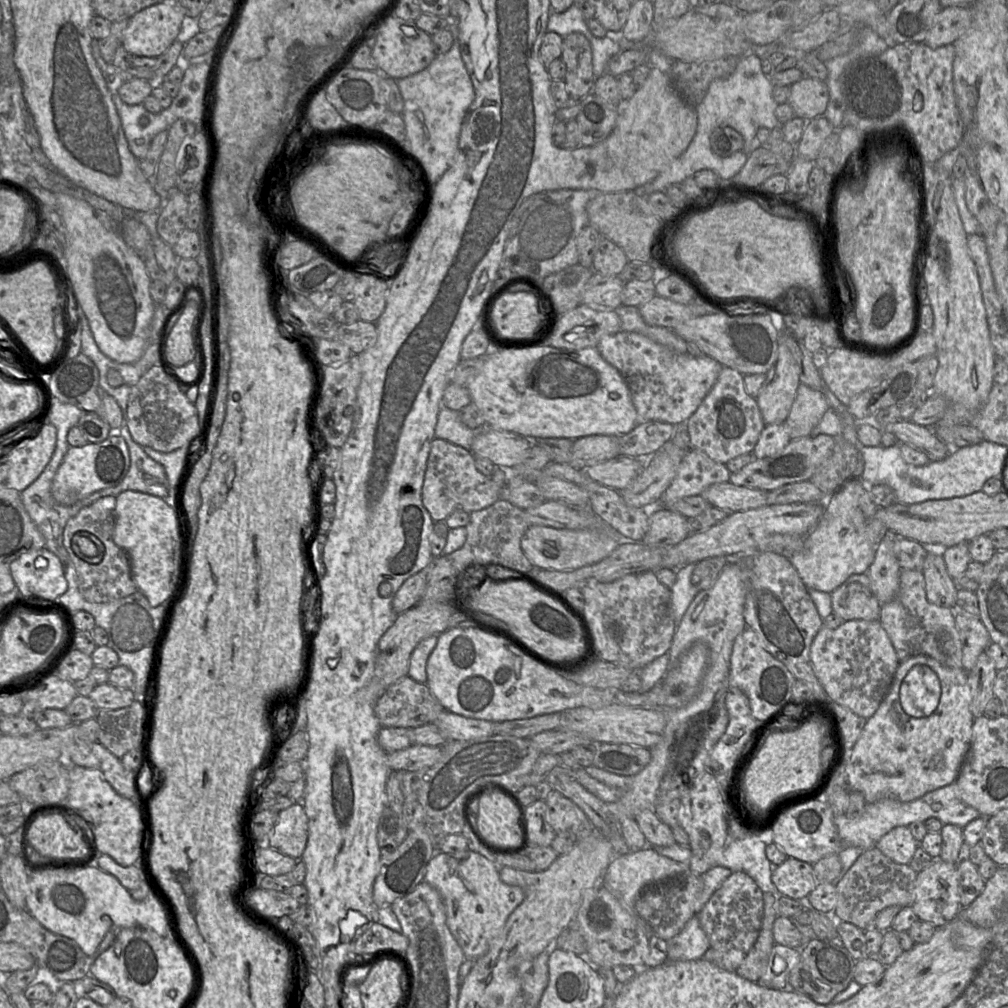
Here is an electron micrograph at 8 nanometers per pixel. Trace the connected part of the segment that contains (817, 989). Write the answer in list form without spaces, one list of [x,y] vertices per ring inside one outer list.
[[[812,939],[800,949],[800,961],[791,971],[787,989],[805,995],[817,1004],[827,1005],[833,998],[844,991],[854,981],[856,961],[842,946]]]

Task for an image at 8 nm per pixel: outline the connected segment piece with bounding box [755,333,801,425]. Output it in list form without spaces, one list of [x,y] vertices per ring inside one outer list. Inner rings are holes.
[[[780,333],[777,361],[765,375],[765,381],[755,398],[765,425],[782,424],[785,422],[800,384],[799,368],[789,348],[781,341]]]

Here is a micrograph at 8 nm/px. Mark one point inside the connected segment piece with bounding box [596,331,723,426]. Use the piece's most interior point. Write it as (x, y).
(666, 386)

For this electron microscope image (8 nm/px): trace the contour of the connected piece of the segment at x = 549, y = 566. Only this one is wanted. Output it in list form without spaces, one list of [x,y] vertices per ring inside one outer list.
[[[531,525],[521,538],[521,549],[523,553],[525,554],[525,556],[527,557],[527,559],[530,561],[530,563],[534,567],[538,567],[540,569],[546,569],[546,570],[553,570],[553,571],[570,571],[570,570],[576,570],[585,566],[589,566],[603,560],[618,547],[621,541],[628,541],[628,540],[621,540],[614,530],[613,531],[568,530],[568,529],[556,529],[553,527],[546,527],[546,526],[539,526],[539,525]]]

